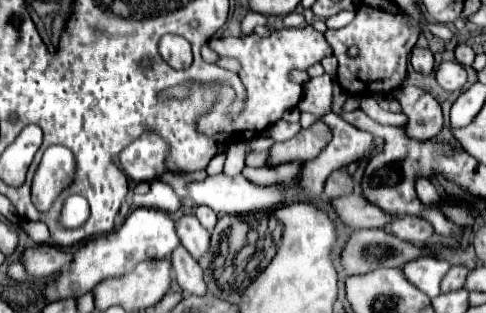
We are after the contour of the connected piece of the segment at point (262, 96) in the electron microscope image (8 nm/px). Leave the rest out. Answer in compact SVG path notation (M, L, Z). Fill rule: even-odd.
M312 25L302 29L276 29L268 37L258 37L256 33L244 37L224 37L224 39L210 39L210 49L214 49L220 57L234 57L240 61L240 79L246 87L248 99L244 113L240 117L229 117L229 106L236 98L236 93L230 85L218 85L214 88L218 93L218 100L212 110L196 122L196 129L206 137L212 137L218 145L230 145L236 141L250 141L266 127L274 125L284 111L294 109L302 97L302 85L290 79L294 69L306 71L310 65L318 63L320 59L332 55L332 49L322 33L318 33Z

